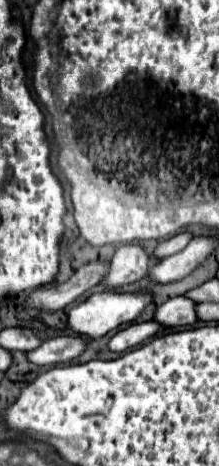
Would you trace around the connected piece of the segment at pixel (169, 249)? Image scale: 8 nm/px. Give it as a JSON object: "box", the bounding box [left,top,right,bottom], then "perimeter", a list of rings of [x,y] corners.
{"box":[153,231,193,259],"perimeter":[[[189,231],[177,233],[177,235],[173,235],[171,239],[161,241],[161,243],[155,247],[153,255],[155,255],[155,257],[159,257],[159,259],[169,257],[169,255],[175,255],[175,253],[179,253],[181,249],[185,249],[185,247],[187,247],[187,243],[189,243],[191,239],[193,239],[193,233],[189,233]]]}

